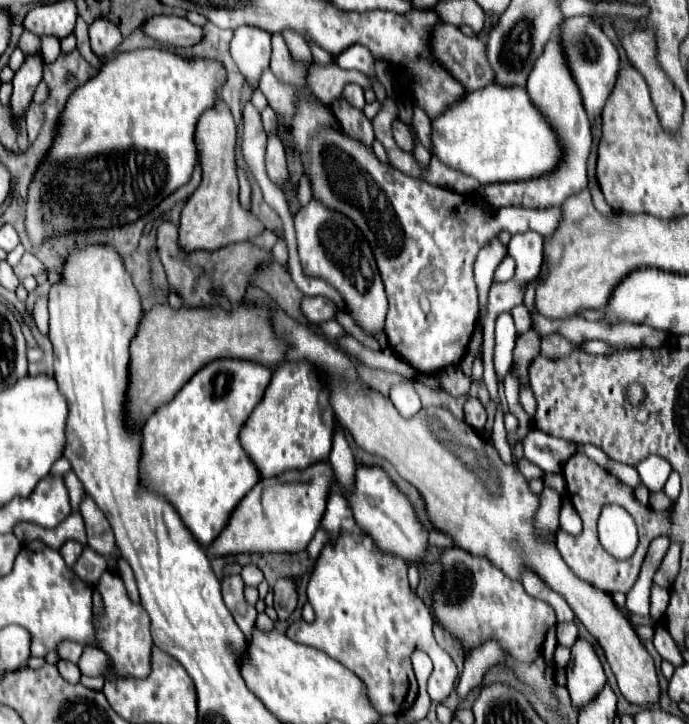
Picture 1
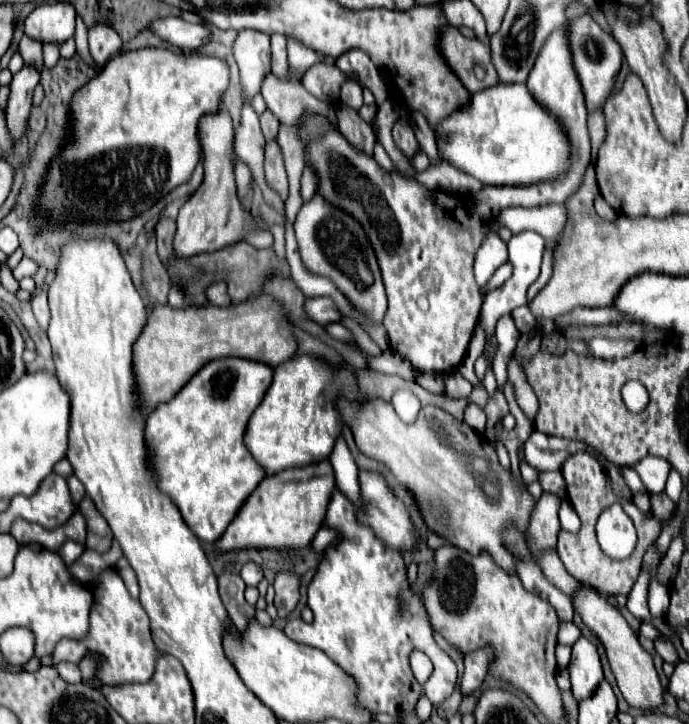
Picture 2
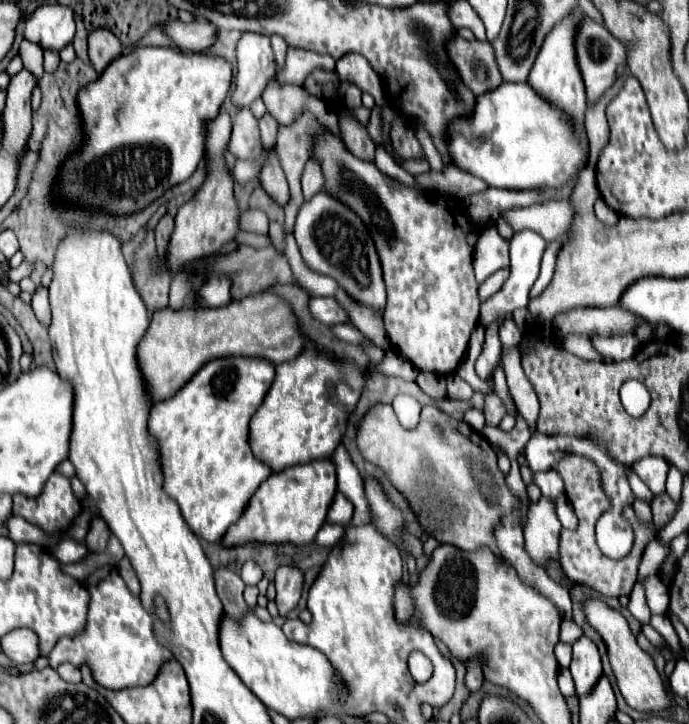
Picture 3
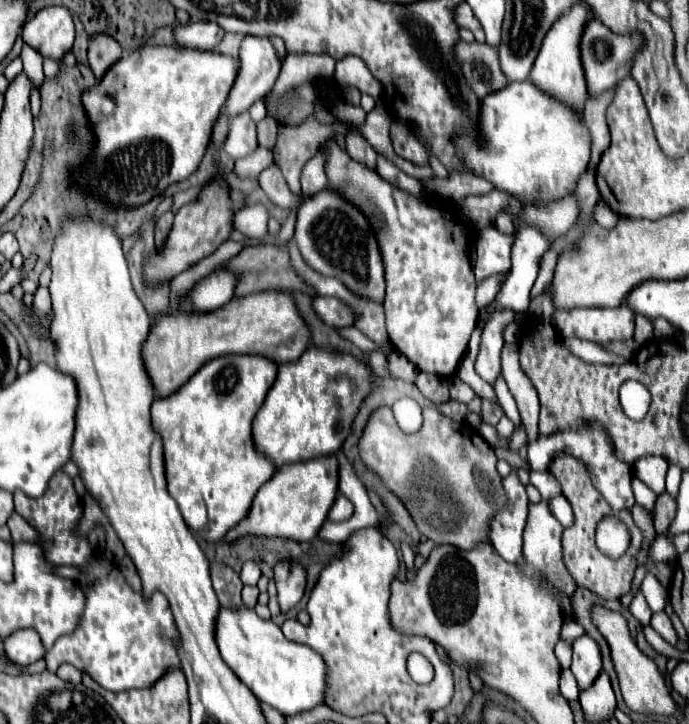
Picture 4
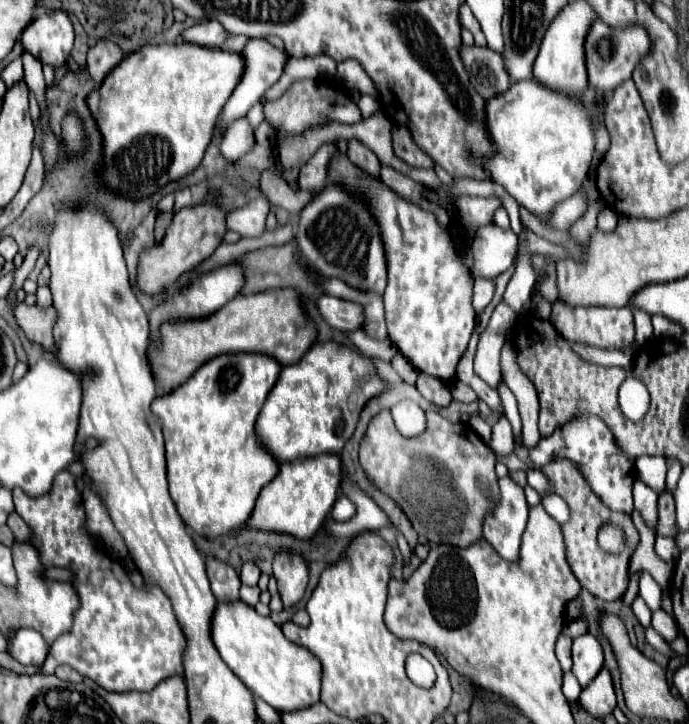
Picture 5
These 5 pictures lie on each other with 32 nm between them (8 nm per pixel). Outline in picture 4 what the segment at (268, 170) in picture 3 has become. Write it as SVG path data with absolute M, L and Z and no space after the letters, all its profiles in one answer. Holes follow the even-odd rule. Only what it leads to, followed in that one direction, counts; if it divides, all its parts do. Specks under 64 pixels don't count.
M276 164L266 168L258 176L258 180L260 180L260 188L268 196L268 200L272 204L284 208L284 210L298 210L302 206L302 202L306 200L304 194L302 194L301 198L296 198L290 192L290 188L288 188L288 184L286 184L286 180L284 180L284 176L282 176L282 172L280 172L280 168Z

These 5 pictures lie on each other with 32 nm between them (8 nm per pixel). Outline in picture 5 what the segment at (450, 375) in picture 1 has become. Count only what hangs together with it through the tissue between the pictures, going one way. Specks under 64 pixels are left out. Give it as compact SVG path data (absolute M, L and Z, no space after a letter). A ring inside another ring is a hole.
M454 382L452 384L452 398L454 400L460 400L460 402L474 402L478 396L476 396L476 392L468 384Z

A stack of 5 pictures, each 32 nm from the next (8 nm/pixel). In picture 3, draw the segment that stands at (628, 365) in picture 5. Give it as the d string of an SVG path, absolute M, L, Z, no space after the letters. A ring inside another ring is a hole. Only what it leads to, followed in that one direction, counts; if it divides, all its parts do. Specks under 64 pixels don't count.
M568 336L568 340L564 340L564 348L568 350L568 352L572 352L572 354L576 354L576 356L580 356L580 358L584 358L584 360L600 360L600 362L604 362L606 358L592 346L592 342L590 340L584 340L582 336Z

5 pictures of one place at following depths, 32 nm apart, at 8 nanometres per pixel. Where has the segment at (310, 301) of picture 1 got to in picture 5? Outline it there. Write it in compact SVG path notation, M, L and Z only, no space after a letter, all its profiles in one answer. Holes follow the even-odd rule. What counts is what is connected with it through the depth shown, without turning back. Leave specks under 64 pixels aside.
M320 296L318 298L318 310L324 316L324 320L340 332L360 330L366 322L364 308L360 304L340 300L334 296Z

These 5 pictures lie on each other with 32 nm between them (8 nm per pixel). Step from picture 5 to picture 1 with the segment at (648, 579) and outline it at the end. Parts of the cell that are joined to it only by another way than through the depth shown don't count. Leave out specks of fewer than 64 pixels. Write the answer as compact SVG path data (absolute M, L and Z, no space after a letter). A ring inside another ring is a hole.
M652 584L652 590L650 590L650 616L654 616L654 620L660 620L664 616L666 606L668 606L668 598L670 598L668 590L658 588L656 584Z

